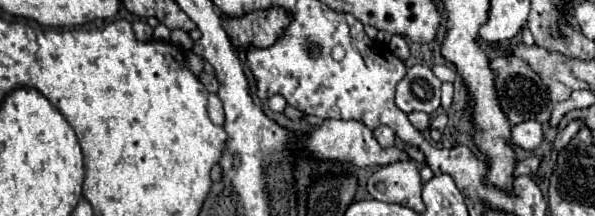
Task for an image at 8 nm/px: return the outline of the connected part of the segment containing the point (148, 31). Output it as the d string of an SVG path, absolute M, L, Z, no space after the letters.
M141 20L133 22L133 32L135 32L135 38L137 38L139 42L149 42L149 40L153 38L153 28L151 28L149 24L141 22Z

